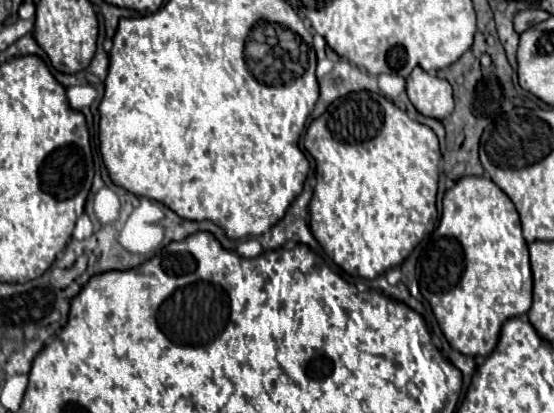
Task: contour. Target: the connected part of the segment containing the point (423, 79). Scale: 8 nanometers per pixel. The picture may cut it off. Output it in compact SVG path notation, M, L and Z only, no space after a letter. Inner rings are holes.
M415 68L407 78L407 96L419 114L443 120L453 112L453 90L447 80Z

